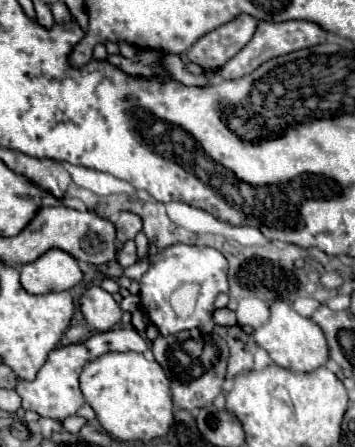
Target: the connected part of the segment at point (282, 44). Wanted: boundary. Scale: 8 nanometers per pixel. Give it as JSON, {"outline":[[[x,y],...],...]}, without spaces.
{"outline":[[[290,20],[290,22],[278,22],[278,24],[260,22],[252,40],[234,58],[230,58],[218,72],[222,78],[242,78],[242,76],[254,72],[260,64],[264,64],[270,58],[284,56],[284,54],[290,54],[290,52],[296,52],[302,48],[310,48],[310,46],[322,44],[324,40],[326,40],[326,32],[314,22],[306,22],[306,20]]]}

